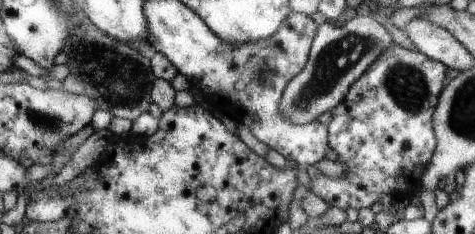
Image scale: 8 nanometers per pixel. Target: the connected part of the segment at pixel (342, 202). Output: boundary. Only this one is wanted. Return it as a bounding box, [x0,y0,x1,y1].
[311,44,446,210]

